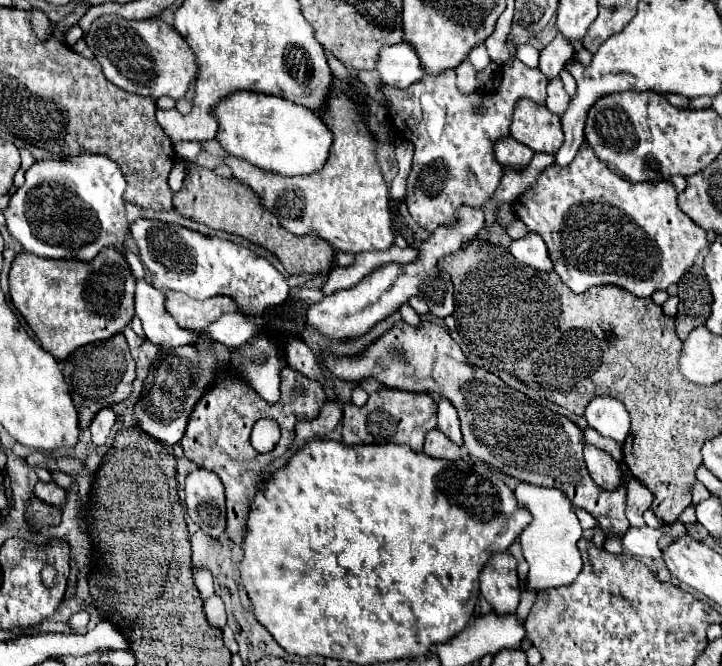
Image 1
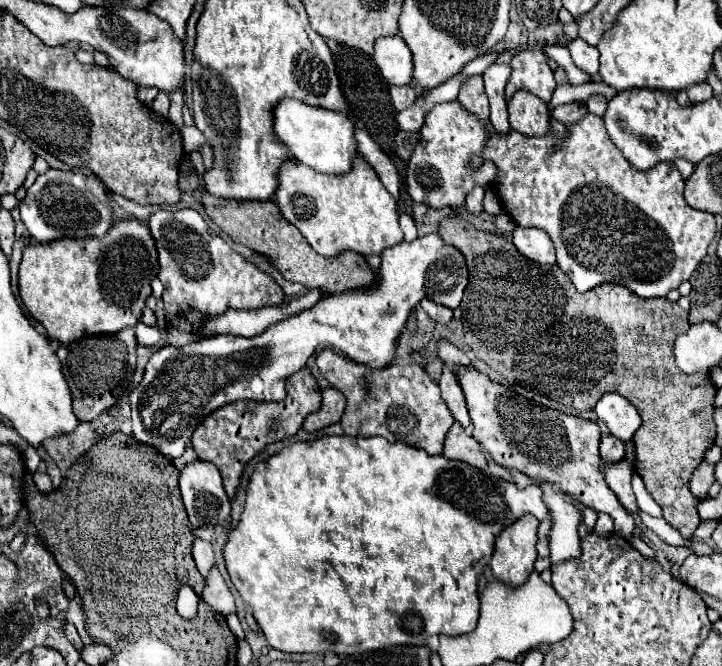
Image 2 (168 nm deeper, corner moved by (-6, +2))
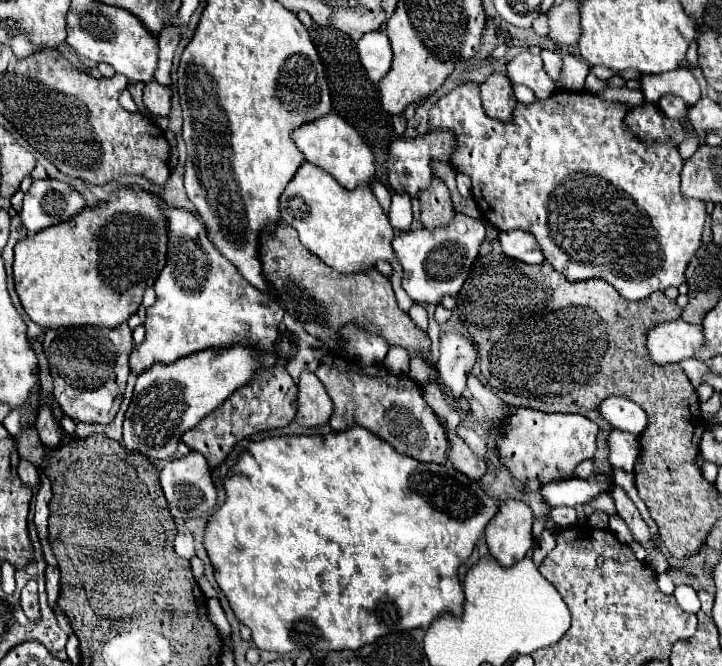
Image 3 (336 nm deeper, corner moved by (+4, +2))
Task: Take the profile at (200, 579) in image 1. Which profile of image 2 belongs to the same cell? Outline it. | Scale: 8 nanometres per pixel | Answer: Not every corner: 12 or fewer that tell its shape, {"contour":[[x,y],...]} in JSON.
{"contour":[[194,540],[192,556],[206,578],[216,566],[212,544]]}

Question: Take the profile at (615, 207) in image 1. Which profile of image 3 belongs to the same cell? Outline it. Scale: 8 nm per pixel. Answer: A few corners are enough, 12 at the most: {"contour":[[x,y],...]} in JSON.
{"contour":[[622,102],[428,112],[498,230],[626,300],[680,286],[706,204]]}

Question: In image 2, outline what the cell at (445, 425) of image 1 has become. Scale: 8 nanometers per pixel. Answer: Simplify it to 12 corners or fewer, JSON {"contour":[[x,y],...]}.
{"contour":[[444,366],[438,382],[454,420],[466,430],[470,418],[462,388],[452,368]]}

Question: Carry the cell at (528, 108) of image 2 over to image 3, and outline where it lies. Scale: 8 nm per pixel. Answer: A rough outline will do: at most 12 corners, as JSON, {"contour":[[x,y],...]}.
{"contour":[[504,74],[480,84],[482,108],[490,118],[510,120],[516,98]]}

